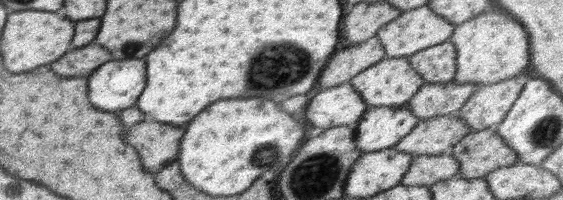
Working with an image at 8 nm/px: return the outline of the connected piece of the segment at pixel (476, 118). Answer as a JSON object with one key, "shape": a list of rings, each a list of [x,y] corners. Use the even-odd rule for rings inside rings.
{"shape":[[[529,70],[499,83],[480,86],[479,90],[457,112],[469,124],[470,131],[496,127],[501,123],[525,84],[531,79]]]}

